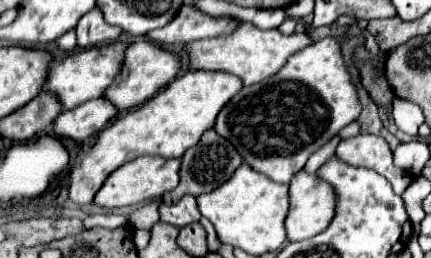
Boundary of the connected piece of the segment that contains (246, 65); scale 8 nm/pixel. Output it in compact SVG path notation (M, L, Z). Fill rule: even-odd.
M243 23L233 35L193 41L187 45L187 51L191 55L193 69L209 69L209 71L225 69L225 71L241 77L245 85L253 85L253 83L263 81L265 77L275 75L293 53L301 51L303 47L307 47L311 43L313 43L313 37L305 31L293 33L287 37L279 29L261 31L253 23Z

